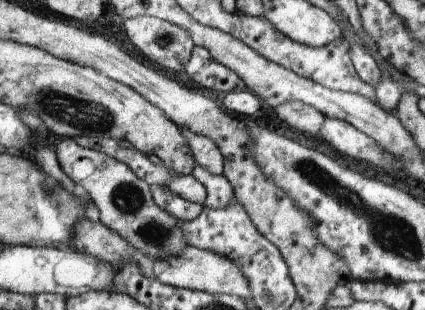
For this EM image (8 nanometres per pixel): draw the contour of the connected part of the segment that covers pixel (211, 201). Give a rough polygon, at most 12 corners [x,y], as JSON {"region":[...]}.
{"region":[[196,162],[192,175],[207,191],[205,208],[219,210],[236,199],[224,174]]}

